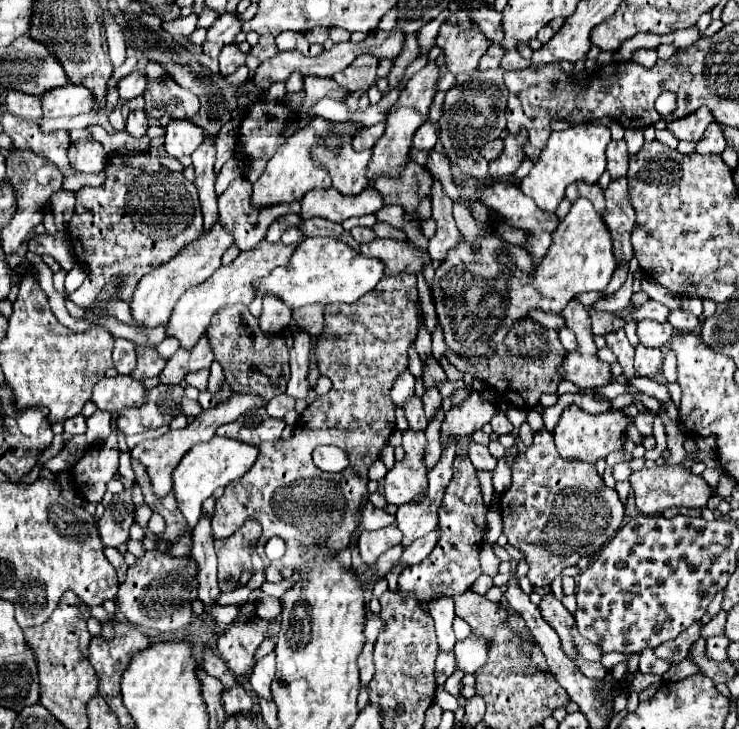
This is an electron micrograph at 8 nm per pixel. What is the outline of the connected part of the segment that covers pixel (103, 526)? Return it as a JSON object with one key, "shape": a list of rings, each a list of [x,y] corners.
{"shape":[[[133,487],[113,495],[113,501],[105,507],[103,517],[97,521],[101,539],[109,547],[119,547],[129,539],[129,527],[135,521],[135,505],[131,495]]]}

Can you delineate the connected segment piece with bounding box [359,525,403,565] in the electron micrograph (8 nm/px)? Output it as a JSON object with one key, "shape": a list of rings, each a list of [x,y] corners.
{"shape":[[[389,525],[377,531],[367,531],[359,537],[359,555],[361,559],[371,565],[379,559],[379,555],[383,555],[391,545],[401,541],[401,531],[397,525]]]}

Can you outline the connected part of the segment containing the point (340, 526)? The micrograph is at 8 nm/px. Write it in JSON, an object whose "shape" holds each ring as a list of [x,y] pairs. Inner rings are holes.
{"shape":[[[403,271],[397,275],[383,277],[377,283],[377,287],[369,291],[369,295],[357,299],[357,303],[351,305],[333,303],[325,309],[325,329],[319,335],[317,363],[319,363],[319,373],[327,375],[333,387],[327,395],[317,397],[299,415],[295,431],[287,441],[277,439],[271,443],[261,443],[253,471],[249,471],[245,479],[237,479],[237,483],[229,483],[229,487],[225,487],[225,493],[223,497],[217,499],[213,511],[213,521],[211,521],[213,537],[227,537],[233,531],[237,531],[245,521],[255,519],[263,529],[257,553],[267,567],[275,565],[277,569],[301,567],[303,561],[309,559],[311,549],[343,551],[349,545],[349,535],[359,523],[361,507],[369,497],[367,471],[371,463],[379,457],[381,447],[387,443],[387,437],[395,427],[395,413],[393,413],[395,407],[389,399],[389,389],[395,377],[407,369],[407,347],[417,335],[419,317],[415,309],[415,299],[417,299],[417,279],[415,275]],[[319,445],[335,445],[343,449],[349,455],[349,463],[353,463],[353,467],[349,465],[339,473],[325,473],[317,469],[315,463],[311,461],[311,453]],[[275,535],[287,543],[287,553],[279,561],[271,561],[265,555],[265,543]]]}

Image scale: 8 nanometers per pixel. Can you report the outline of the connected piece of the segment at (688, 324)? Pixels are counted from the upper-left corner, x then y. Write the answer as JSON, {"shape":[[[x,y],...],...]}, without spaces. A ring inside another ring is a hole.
{"shape":[[[677,309],[677,311],[671,311],[669,313],[669,319],[667,319],[677,331],[681,333],[689,333],[689,331],[695,331],[695,327],[699,325],[699,319],[695,315],[691,315],[689,311],[685,309]]]}

